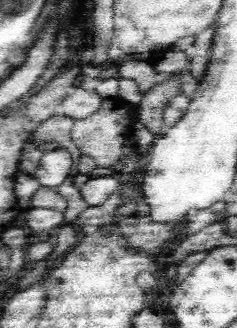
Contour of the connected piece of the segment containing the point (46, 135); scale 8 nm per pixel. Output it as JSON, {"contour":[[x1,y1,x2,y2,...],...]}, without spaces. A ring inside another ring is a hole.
{"contour":[[53,116,49,120,45,120,33,134,33,142,41,148,41,144,51,144,57,142,63,150,67,150,71,154,73,160,77,160,79,152,77,152,77,144,71,140,71,132,77,120,67,118,67,116]]}

